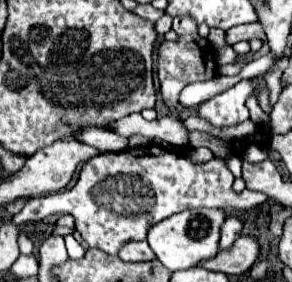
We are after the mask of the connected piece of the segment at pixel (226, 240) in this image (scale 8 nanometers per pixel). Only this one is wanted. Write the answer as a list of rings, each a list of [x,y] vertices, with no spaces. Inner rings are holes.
[[[231,215],[231,217],[227,217],[227,221],[223,223],[223,227],[221,227],[221,249],[231,249],[231,245],[239,239],[239,235],[241,235],[241,227],[243,227],[243,223],[241,223],[241,219],[239,217],[235,217],[235,215]]]

